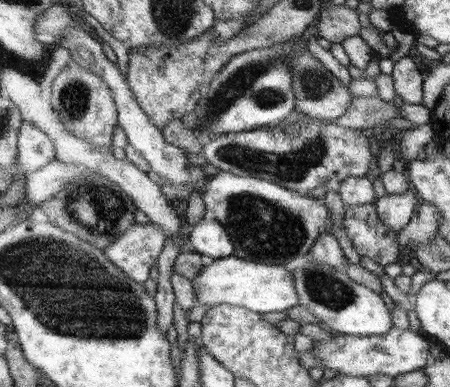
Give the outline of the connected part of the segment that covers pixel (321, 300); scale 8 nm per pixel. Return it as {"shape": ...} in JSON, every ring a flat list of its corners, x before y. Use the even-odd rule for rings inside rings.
{"shape":[[306,254,308,261,292,271,298,303,331,327,332,333,368,337,389,332,393,325,391,311,379,293,352,281,346,274,347,261,338,268,330,267]]}

